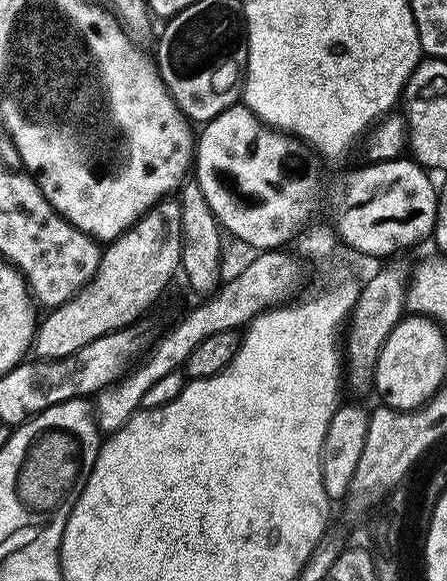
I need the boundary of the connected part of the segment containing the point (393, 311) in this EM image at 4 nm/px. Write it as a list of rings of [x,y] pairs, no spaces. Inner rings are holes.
[[[389,262],[368,284],[363,284],[360,300],[352,310],[346,327],[346,383],[356,391],[373,390],[376,381],[378,357],[396,326],[406,317],[410,267],[404,263]]]

